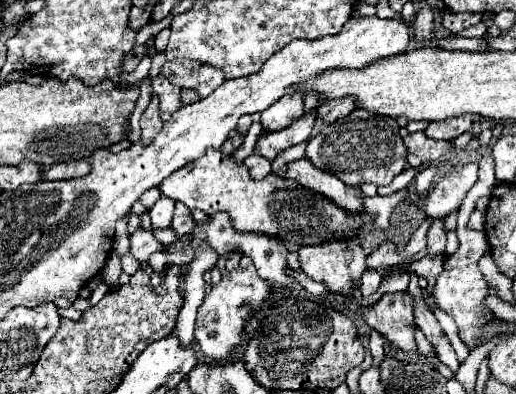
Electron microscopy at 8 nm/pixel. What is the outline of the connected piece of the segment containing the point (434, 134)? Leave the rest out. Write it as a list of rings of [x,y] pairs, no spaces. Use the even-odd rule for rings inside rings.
[[[457,115],[439,123],[429,123],[429,127],[425,129],[425,135],[429,139],[455,139],[457,135],[469,131],[473,125],[471,115]]]

